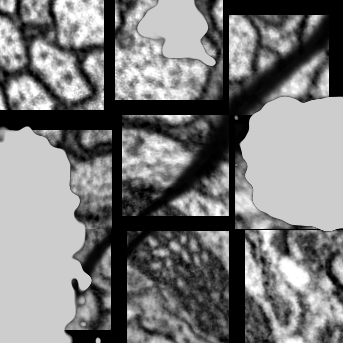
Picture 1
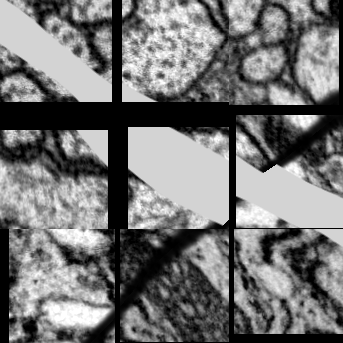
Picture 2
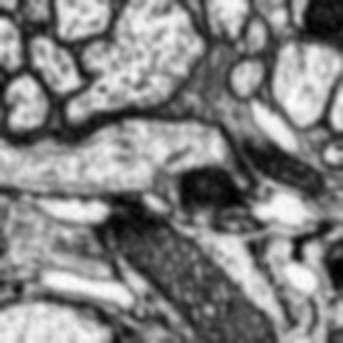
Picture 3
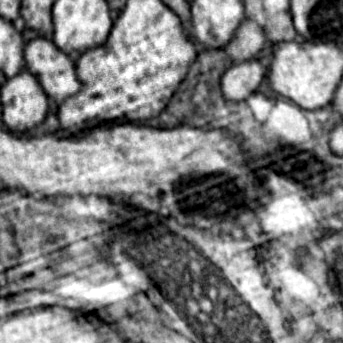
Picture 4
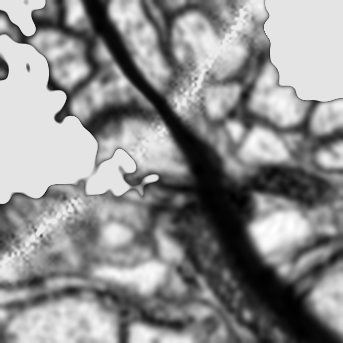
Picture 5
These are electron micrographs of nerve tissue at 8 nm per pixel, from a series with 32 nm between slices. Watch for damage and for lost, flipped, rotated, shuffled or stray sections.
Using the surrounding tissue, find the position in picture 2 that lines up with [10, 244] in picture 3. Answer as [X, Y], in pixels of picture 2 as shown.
[29, 277]

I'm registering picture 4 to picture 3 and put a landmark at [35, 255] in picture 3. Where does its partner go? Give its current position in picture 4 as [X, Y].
[44, 260]

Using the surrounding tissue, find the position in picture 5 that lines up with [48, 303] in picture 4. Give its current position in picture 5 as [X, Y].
[75, 286]

